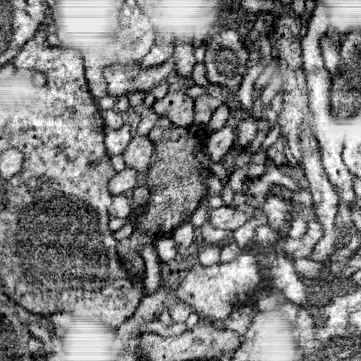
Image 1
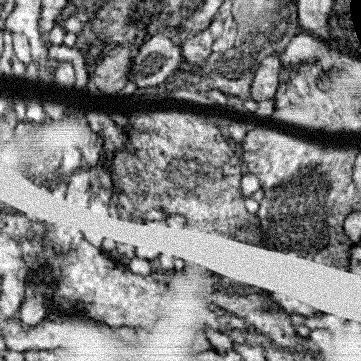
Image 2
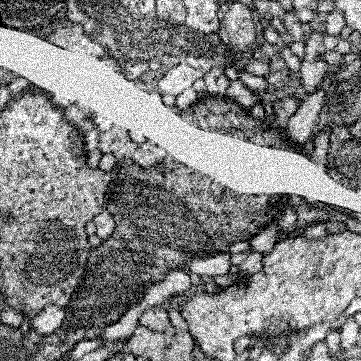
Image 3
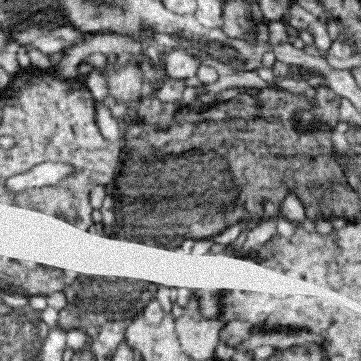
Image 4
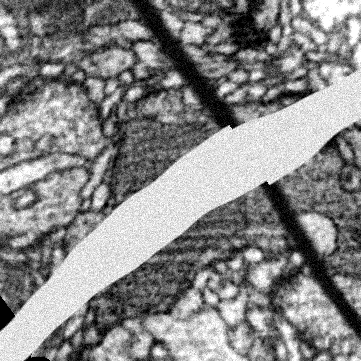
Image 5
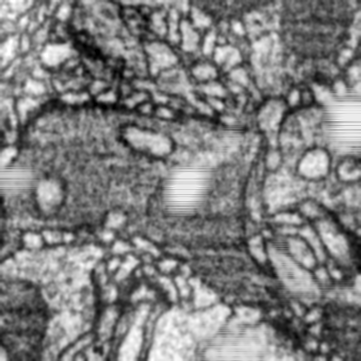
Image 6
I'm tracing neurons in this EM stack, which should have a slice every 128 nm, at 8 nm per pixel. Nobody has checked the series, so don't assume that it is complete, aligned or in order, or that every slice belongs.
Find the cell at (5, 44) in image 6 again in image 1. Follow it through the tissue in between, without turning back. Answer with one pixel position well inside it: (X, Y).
(358, 155)

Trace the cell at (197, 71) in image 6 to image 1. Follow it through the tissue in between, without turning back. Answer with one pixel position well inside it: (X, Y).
(178, 105)

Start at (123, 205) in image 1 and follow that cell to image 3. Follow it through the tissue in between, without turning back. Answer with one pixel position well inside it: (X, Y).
(105, 223)

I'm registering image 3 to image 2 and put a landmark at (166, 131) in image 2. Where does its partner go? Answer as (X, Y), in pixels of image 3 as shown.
(180, 187)

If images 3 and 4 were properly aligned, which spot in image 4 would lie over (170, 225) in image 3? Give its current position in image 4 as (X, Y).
(192, 187)

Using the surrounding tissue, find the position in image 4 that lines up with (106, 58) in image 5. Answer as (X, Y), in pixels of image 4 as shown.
(104, 62)

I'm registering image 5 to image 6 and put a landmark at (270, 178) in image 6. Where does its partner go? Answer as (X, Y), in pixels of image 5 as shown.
(93, 147)

